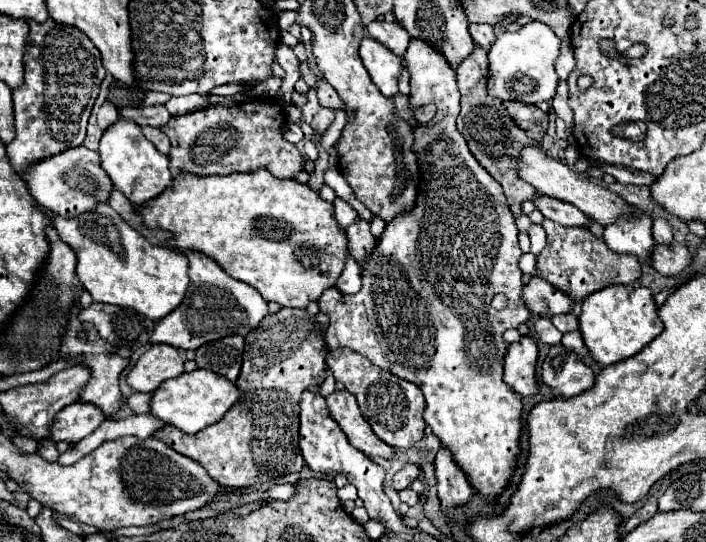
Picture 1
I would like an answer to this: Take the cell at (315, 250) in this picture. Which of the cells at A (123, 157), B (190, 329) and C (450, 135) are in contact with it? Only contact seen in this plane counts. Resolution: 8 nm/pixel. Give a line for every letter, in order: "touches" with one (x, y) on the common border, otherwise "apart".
A: touches (158, 195)
B: touches (224, 270)
C: touches (324, 291)

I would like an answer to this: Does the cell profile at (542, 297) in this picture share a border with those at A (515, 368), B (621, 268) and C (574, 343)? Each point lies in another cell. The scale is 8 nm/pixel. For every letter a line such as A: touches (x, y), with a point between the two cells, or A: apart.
A: apart
B: touches (556, 289)
C: apart

